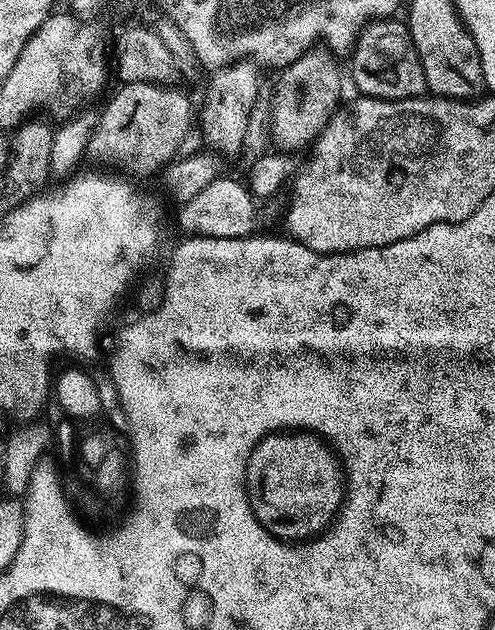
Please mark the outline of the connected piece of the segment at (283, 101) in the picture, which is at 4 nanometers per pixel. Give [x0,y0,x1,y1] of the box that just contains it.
[270,50,341,153]

